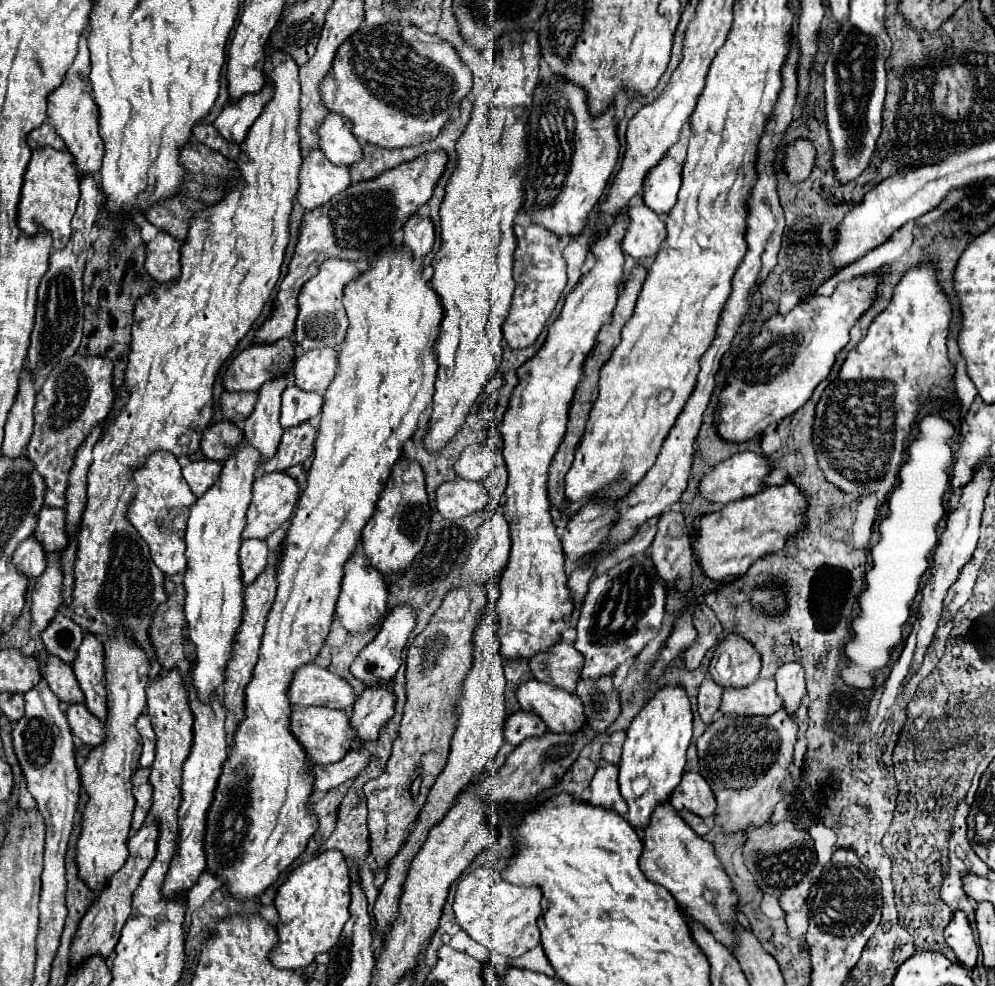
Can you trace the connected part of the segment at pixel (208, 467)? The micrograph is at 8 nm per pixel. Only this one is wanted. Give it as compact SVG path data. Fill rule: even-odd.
M202 459L202 461L190 461L182 467L182 475L188 483L188 487L192 487L192 493L196 497L204 495L208 491L208 487L218 479L220 475L220 463L216 461L208 461L208 459Z

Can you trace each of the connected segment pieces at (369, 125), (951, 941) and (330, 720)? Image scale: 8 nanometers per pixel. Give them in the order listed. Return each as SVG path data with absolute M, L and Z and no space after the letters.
M386 23L380 27L362 25L352 37L348 37L348 41L340 45L332 61L332 69L328 71L328 77L324 77L320 85L320 99L324 101L324 107L334 113L328 113L328 117L318 129L318 147L330 163L348 167L362 159L362 145L358 143L358 139L384 149L410 147L424 141L432 141L470 89L470 69L460 61L452 45L448 45L448 41L440 39L438 35L428 35L418 27L400 23Z
M962 911L954 913L954 919L948 923L944 929L944 939L954 951L956 959L966 965L968 969L976 967L976 957L978 957L978 945L974 939L974 933L970 929L970 923Z
M308 707L308 709L296 709L290 715L290 733L296 737L296 741L306 749L306 755L310 763L314 765L330 765L340 761L350 745L356 739L356 733L350 727L350 719L344 711L328 709L328 707Z

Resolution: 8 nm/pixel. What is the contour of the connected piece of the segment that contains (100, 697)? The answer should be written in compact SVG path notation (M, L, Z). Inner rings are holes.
M84 633L84 641L78 649L78 657L72 663L74 675L86 697L86 707L100 721L106 719L106 687L104 687L104 647L102 641Z

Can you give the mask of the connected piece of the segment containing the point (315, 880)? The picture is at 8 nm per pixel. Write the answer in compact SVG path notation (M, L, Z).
M324 851L308 863L296 867L274 899L278 911L278 941L270 951L270 961L278 969L304 969L318 953L336 945L344 923L348 921L350 875L346 857L340 851Z

